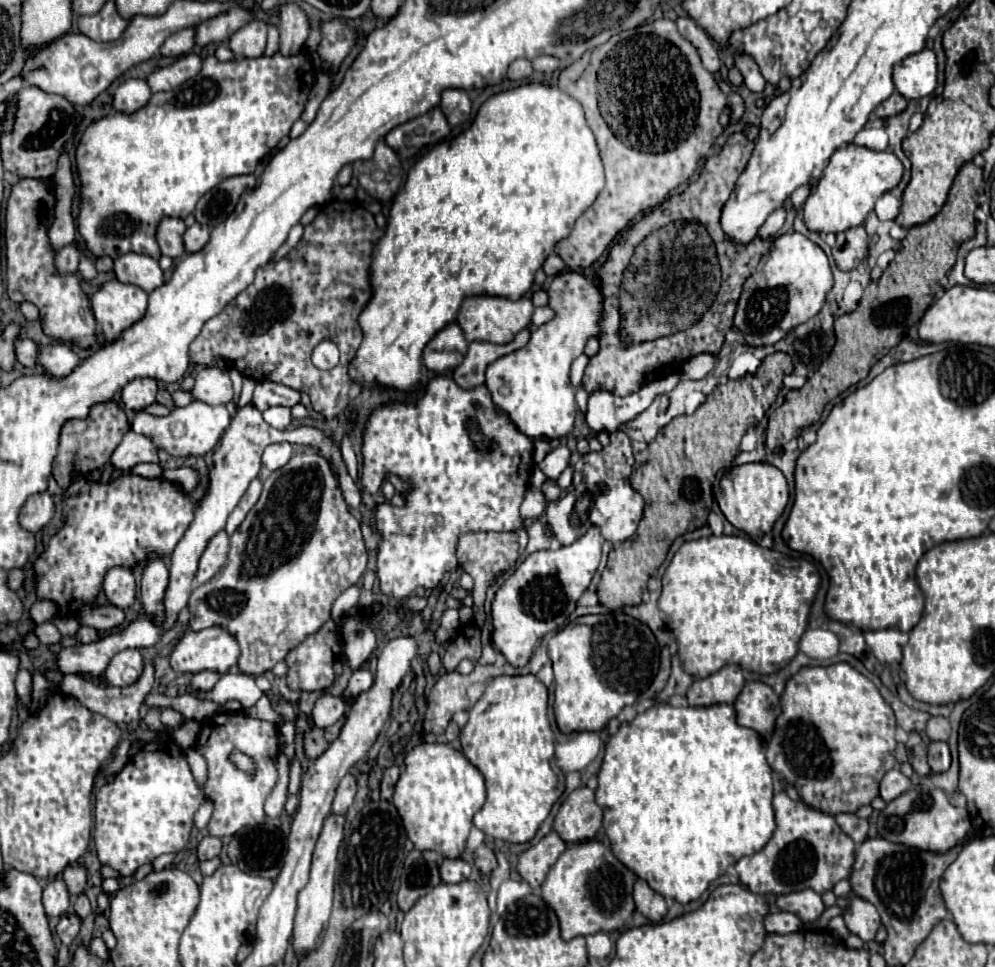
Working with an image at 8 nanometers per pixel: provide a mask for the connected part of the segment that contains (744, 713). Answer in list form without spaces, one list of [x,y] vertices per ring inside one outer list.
[[[758,680],[746,682],[744,690],[738,694],[734,702],[734,710],[740,726],[752,728],[764,740],[768,740],[774,730],[774,722],[780,714],[778,702],[780,702],[778,694],[768,684]]]

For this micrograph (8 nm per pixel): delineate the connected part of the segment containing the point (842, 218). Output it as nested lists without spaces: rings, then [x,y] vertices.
[[[846,144],[838,148],[824,168],[816,190],[808,196],[804,204],[804,222],[808,230],[838,234],[852,226],[860,226],[866,220],[868,212],[874,210],[876,200],[884,192],[898,186],[902,174],[904,166],[894,152],[876,152],[856,144]]]

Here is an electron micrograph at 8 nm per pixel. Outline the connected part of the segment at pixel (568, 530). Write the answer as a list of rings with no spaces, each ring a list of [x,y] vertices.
[[[622,430],[612,432],[610,444],[600,452],[588,452],[580,456],[580,462],[574,466],[570,488],[566,488],[562,496],[550,502],[546,508],[546,520],[560,544],[576,542],[592,524],[600,528],[602,538],[608,542],[624,542],[636,532],[644,510],[644,498],[628,482],[632,464],[632,444]]]

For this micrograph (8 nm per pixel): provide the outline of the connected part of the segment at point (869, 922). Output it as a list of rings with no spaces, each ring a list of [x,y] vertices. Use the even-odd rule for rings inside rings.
[[[854,898],[848,906],[848,912],[844,914],[844,922],[852,934],[868,942],[868,940],[874,940],[876,936],[876,930],[880,926],[880,916],[868,900]]]

